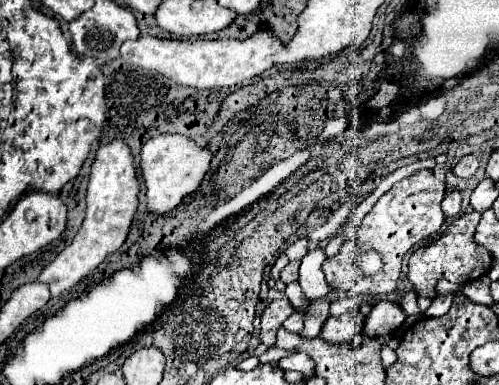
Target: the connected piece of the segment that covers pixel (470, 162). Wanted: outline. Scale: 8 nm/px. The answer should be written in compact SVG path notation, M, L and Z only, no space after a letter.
M466 155L466 157L462 157L458 161L458 165L452 171L454 171L454 175L468 179L468 177L472 177L476 173L476 169L478 169L478 159L474 155Z

